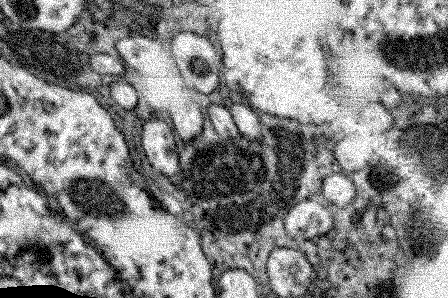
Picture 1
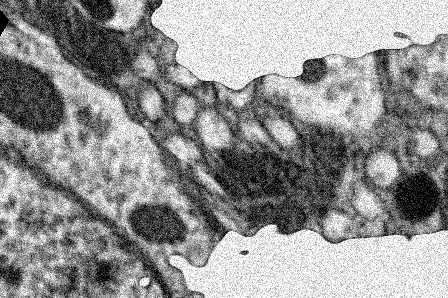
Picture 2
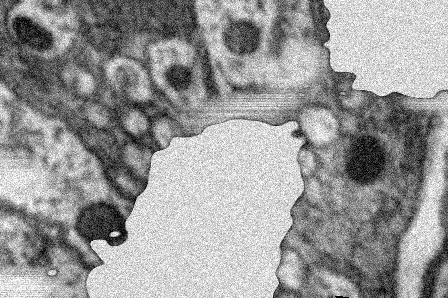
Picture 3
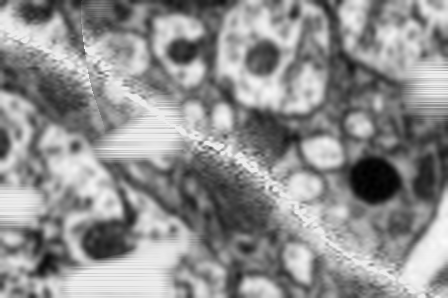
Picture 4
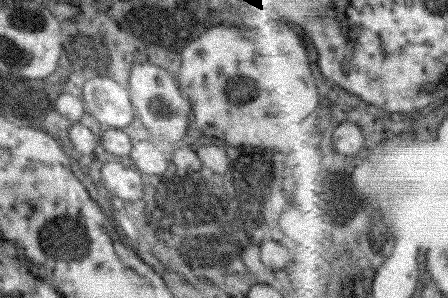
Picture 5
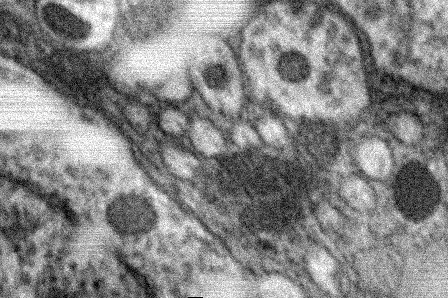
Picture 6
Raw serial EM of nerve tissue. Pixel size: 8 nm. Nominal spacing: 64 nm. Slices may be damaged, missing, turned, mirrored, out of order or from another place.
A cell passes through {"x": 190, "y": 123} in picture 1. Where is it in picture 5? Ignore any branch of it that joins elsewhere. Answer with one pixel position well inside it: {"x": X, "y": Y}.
{"x": 148, "y": 157}

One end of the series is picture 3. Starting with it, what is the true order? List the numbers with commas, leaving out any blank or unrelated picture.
3, 4, 6, 5, 2, 1

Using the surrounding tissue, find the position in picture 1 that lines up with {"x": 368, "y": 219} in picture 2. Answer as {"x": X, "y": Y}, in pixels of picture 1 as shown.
{"x": 335, "y": 202}

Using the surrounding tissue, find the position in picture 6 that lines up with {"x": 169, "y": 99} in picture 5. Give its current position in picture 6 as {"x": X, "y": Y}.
{"x": 230, "y": 70}

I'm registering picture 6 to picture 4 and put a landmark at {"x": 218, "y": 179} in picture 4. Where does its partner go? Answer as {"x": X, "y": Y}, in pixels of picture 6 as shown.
{"x": 242, "y": 177}

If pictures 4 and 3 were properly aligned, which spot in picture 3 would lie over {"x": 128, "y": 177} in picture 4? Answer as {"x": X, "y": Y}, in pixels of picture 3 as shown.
{"x": 119, "y": 188}

